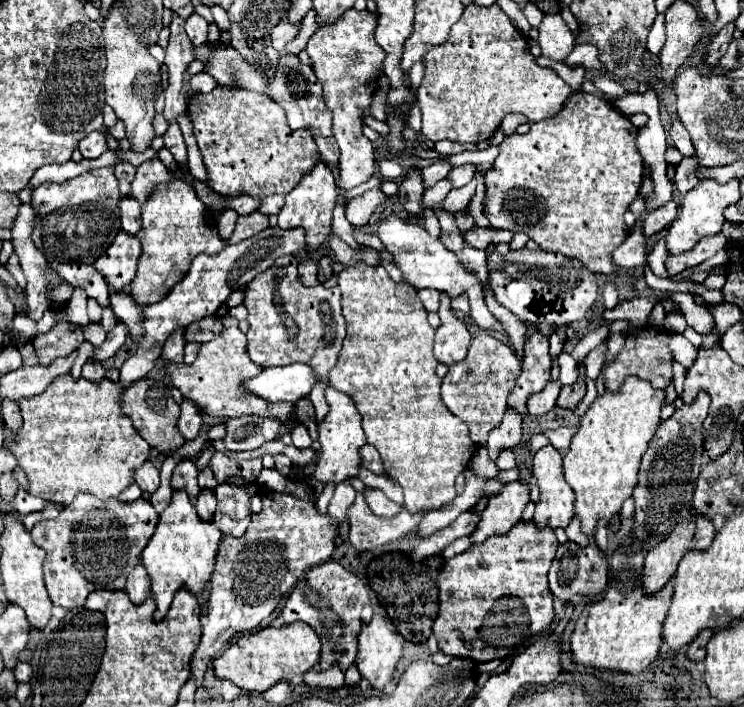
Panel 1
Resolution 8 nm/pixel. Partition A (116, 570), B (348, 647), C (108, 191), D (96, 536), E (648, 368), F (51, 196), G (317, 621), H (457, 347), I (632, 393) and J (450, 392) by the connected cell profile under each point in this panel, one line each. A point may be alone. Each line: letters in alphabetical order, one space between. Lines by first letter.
A D
B G
C F
E
H
I
J

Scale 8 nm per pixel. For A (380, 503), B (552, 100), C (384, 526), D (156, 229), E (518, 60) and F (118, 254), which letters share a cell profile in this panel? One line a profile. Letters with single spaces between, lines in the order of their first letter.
A
B E
C
D
F

